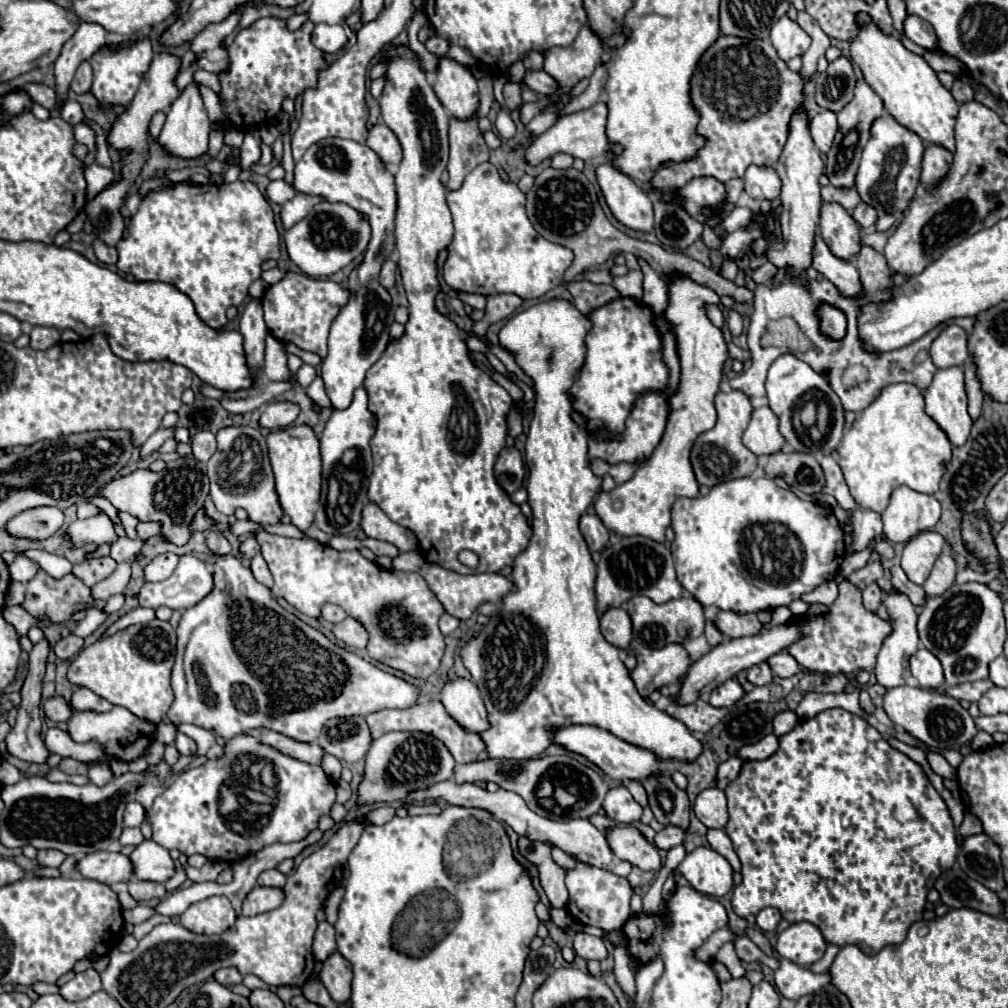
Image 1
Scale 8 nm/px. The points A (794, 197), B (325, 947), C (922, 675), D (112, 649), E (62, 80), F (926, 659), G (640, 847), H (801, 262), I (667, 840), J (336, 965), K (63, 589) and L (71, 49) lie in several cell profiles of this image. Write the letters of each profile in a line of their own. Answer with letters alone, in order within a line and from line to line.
A H
B
C F
D
E L
G
I
J
K

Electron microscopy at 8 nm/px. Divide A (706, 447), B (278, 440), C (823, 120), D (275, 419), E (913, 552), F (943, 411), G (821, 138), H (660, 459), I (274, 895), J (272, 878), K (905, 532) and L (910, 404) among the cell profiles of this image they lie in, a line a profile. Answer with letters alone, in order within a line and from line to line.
A
B
C G
D
E
F
H
I
J
K
L

